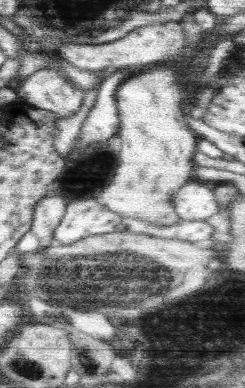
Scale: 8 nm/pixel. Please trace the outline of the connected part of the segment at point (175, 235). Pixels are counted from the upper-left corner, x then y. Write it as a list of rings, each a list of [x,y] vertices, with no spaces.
[[[125,219],[129,225],[129,231],[145,231],[145,233],[153,233],[155,237],[163,237],[163,239],[181,239],[181,241],[197,241],[197,239],[209,239],[213,235],[213,226],[209,225],[205,220],[179,221],[179,225],[173,227],[155,227],[155,225],[147,225],[143,221],[135,221],[135,219]]]

